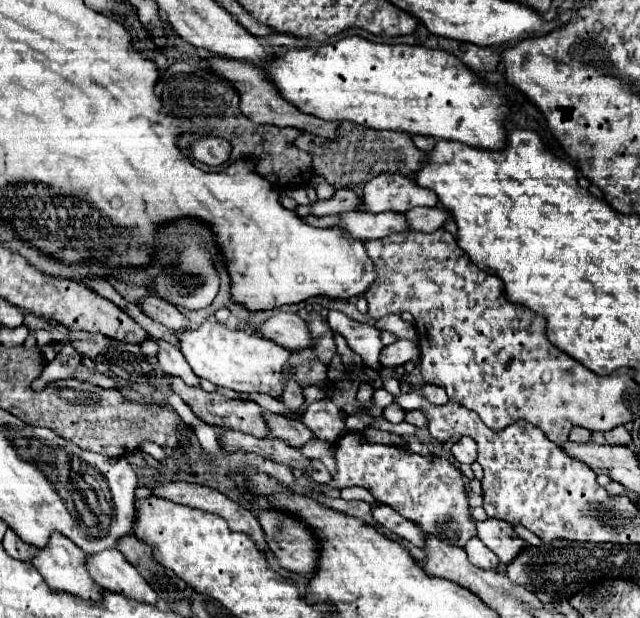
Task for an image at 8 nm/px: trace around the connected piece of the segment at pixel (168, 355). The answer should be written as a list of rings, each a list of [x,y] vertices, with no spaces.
[[[149,337],[149,341],[155,341],[155,343],[159,345],[157,359],[159,359],[161,369],[163,369],[167,375],[177,375],[177,377],[181,377],[181,379],[183,379],[187,385],[191,385],[191,387],[197,387],[197,385],[199,385],[199,377],[189,369],[189,365],[187,365],[183,353],[181,353],[177,347],[173,347],[171,343],[167,343],[167,341],[163,341],[163,339],[153,339],[153,337]]]

